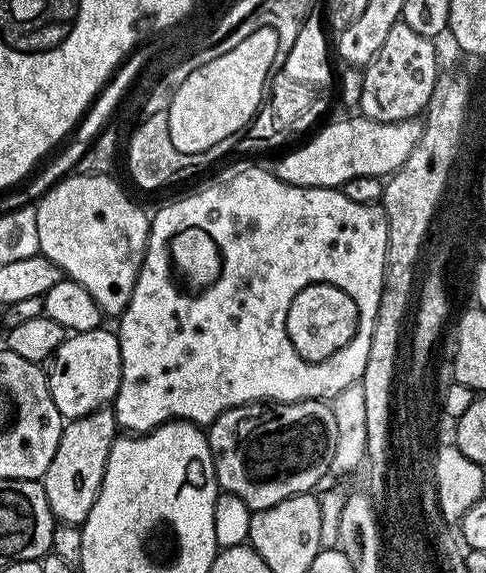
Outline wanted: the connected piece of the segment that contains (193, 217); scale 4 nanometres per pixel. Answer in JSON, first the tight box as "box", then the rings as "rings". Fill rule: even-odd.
{"box":[113,166,387,435],"rings":[[[251,166],[248,170],[233,175],[220,186],[205,187],[203,194],[191,194],[188,198],[179,198],[176,202],[161,207],[153,214],[150,224],[151,231],[147,233],[147,247],[137,284],[133,288],[133,296],[118,319],[121,384],[113,409],[115,424],[120,431],[130,432],[132,435],[147,434],[161,424],[180,420],[207,428],[217,420],[217,416],[234,406],[244,406],[250,402],[304,402],[314,398],[331,400],[343,389],[358,383],[359,377],[365,372],[365,360],[369,360],[369,340],[373,336],[377,320],[377,308],[383,291],[383,273],[387,270],[387,217],[382,205],[357,204],[357,200],[349,200],[349,196],[345,196],[339,188],[294,186],[275,177],[270,169],[262,170],[259,166]],[[311,284],[335,284],[345,292],[350,292],[357,298],[363,314],[362,330],[356,335],[356,342],[348,343],[346,348],[338,350],[330,360],[321,364],[313,364],[297,356],[297,348],[293,348],[293,340],[289,340],[289,332],[285,332],[285,316],[289,316],[290,302],[296,298],[301,288],[307,288]]]}

